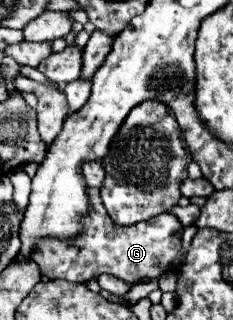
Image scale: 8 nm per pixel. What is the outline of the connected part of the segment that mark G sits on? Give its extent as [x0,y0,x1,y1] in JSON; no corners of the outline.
[32,188,184,284]

